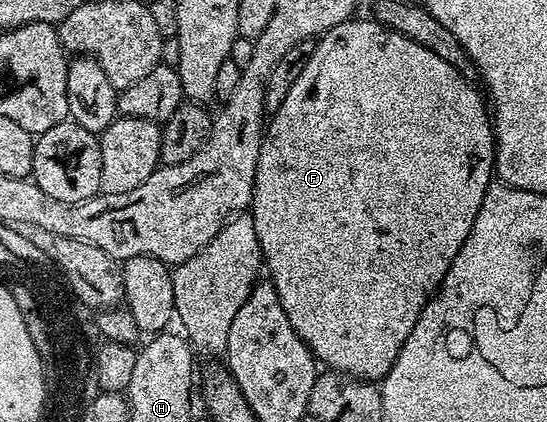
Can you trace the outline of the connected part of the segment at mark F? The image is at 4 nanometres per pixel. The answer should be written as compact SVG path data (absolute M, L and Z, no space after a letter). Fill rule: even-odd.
M353 19L335 25L334 28L328 30L315 42L312 53L309 55L309 62L306 63L302 75L295 80L282 105L271 114L264 130L264 142L260 145L254 191L252 192L250 212L254 219L254 231L258 231L260 256L266 266L267 276L270 278L273 287L278 291L282 311L286 311L286 319L290 319L290 327L294 327L294 331L298 331L298 335L308 345L308 349L316 356L317 362L324 364L325 361L328 364L325 366L329 370L346 373L350 377L359 377L362 381L373 383L383 379L390 371L390 367L394 367L394 359L398 359L398 351L402 351L406 339L410 339L410 331L414 331L414 323L418 323L420 313L424 310L424 304L428 302L429 296L439 289L446 271L450 271L450 263L454 263L454 255L458 255L458 251L462 251L462 243L466 243L466 235L470 235L470 227L474 227L474 219L478 219L478 207L482 207L482 199L486 195L488 186L493 184L496 163L494 125L490 120L490 113L486 108L486 101L481 90L479 88L476 90L472 84L473 82L469 78L464 77L454 67L450 67L450 63L446 63L446 59L438 59L438 55L434 55L434 51L426 51L426 47L422 47L422 43L414 43L414 39L406 39L406 35L398 35L393 29L387 29L385 25L381 25L375 19L369 19L369 21Z

